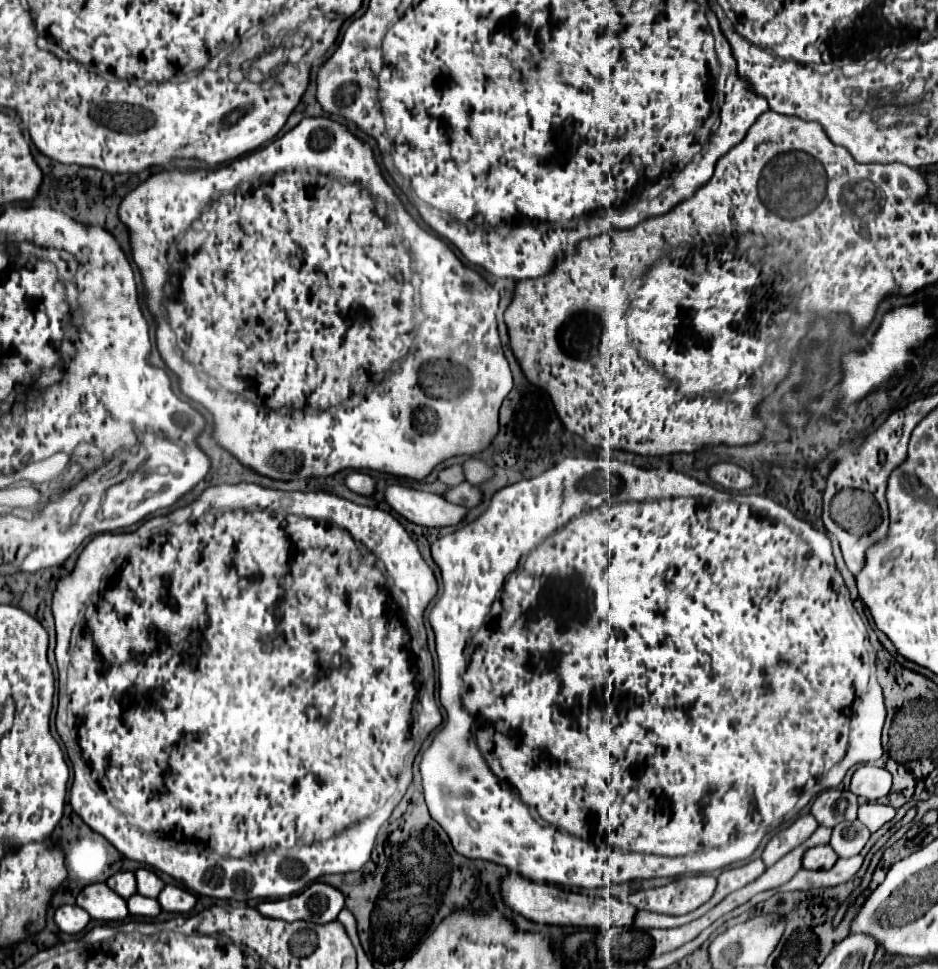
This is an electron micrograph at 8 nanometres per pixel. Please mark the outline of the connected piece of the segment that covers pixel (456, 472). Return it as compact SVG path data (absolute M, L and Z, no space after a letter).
M453 464L453 466L447 466L447 468L443 468L441 472L439 472L439 476L437 476L443 484L447 484L447 486L455 486L455 484L459 484L459 482L463 482L465 480L465 476L463 476L463 470L461 470L461 466L459 464Z

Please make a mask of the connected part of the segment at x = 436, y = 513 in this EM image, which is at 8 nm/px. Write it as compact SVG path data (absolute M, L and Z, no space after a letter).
M401 484L387 486L385 500L403 518L411 520L413 524L427 526L427 528L455 526L463 520L463 516L467 512L467 508L451 504L439 494L413 490L413 488L407 488Z

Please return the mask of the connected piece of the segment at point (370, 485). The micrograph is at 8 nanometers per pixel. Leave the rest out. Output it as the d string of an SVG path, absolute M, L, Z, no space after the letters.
M351 470L347 476L345 476L345 486L351 490L351 492L357 492L357 494L363 494L363 496L369 496L373 494L375 490L375 480L369 476L369 474L363 474L359 470Z

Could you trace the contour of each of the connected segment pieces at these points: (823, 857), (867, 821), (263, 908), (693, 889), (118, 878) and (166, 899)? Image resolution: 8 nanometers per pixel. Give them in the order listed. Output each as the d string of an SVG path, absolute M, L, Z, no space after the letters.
M813 846L803 856L803 868L807 870L825 870L837 862L837 854L831 846Z
M865 802L859 806L859 822L865 824L871 832L879 830L885 822L889 822L895 816L895 808L889 804L879 804L879 802Z
M315 882L297 896L291 896L285 900L261 902L257 910L263 916L271 916L285 922L305 920L315 924L327 924L337 918L343 906L345 906L345 898L337 888Z
M713 874L683 876L667 886L639 890L627 898L637 910L649 910L659 914L687 914L707 902L715 890L717 878Z
M119 872L119 874L113 874L109 880L107 880L107 886L117 892L121 898L129 898L137 892L137 886L135 886L135 874L133 872Z
M165 886L157 896L157 902L165 912L189 912L195 906L195 896L179 886Z

